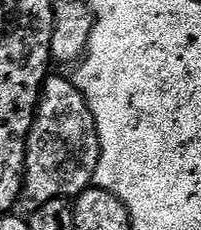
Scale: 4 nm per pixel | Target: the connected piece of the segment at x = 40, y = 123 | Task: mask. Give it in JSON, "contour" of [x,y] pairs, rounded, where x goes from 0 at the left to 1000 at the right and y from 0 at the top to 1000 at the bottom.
{"contour":[[[244,326],[199,387],[199,430],[159,513],[159,561],[119,635],[119,804],[100,830],[90,904],[154,930],[229,878],[373,861],[463,813],[498,604],[458,483],[383,391],[373,361],[318,330]]]}

